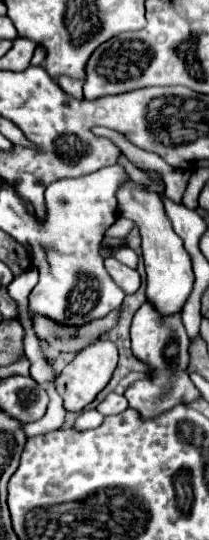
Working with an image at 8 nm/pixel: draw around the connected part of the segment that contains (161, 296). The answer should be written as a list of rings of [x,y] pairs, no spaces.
[[[127,176],[121,182],[115,198],[117,198],[119,216],[133,220],[141,234],[143,260],[145,260],[145,270],[147,270],[147,300],[153,302],[161,314],[179,312],[185,304],[185,298],[189,296],[189,292],[193,288],[191,258],[189,258],[187,250],[183,248],[181,238],[173,232],[159,194],[147,190],[143,184],[133,182]]]

